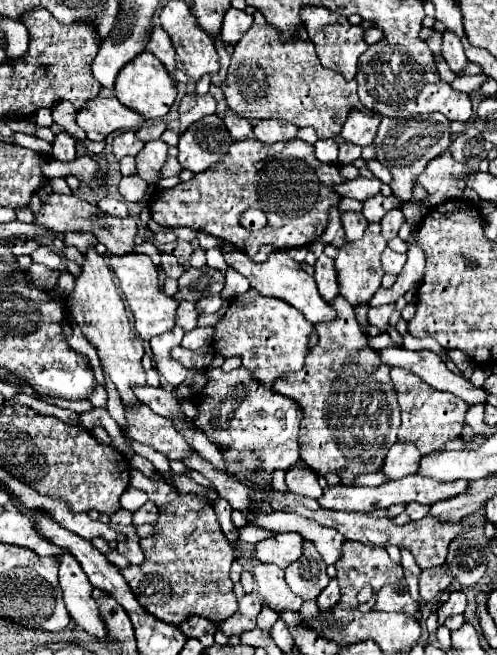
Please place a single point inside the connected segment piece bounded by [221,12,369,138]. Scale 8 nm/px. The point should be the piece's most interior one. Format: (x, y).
(268, 80)

